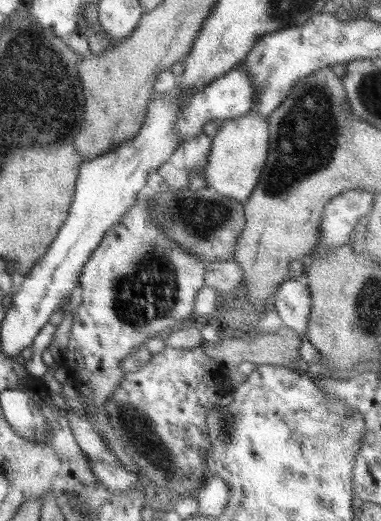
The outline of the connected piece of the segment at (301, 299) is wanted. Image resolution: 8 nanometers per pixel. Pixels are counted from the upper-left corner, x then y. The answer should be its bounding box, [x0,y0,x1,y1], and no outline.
[273,279,311,338]

